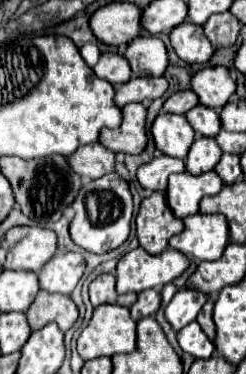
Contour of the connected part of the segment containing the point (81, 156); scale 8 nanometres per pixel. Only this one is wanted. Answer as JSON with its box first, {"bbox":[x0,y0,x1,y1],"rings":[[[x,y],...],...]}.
{"bbox":[67,142,115,180],"rings":[[[93,142],[93,144],[85,144],[77,148],[67,160],[69,160],[69,166],[79,176],[89,176],[89,180],[95,180],[99,176],[113,172],[115,154],[107,150],[103,144]]]}

